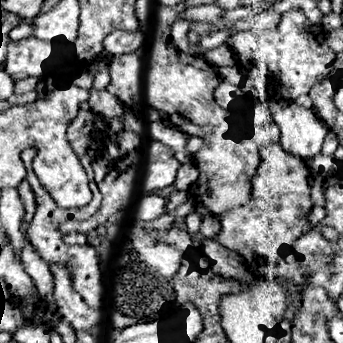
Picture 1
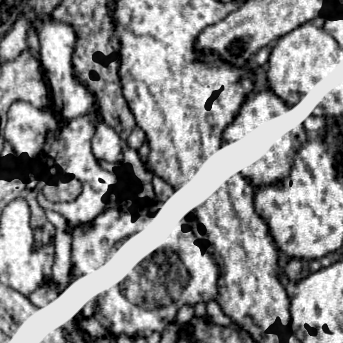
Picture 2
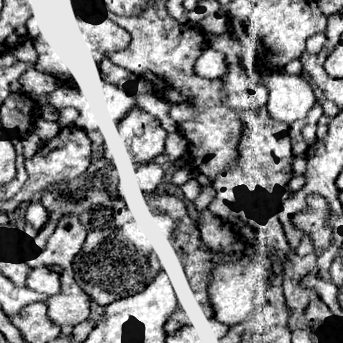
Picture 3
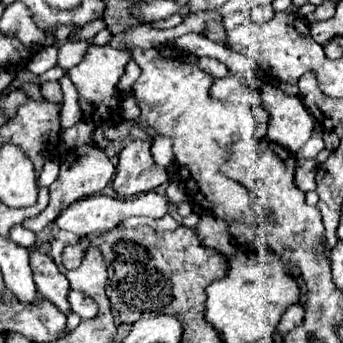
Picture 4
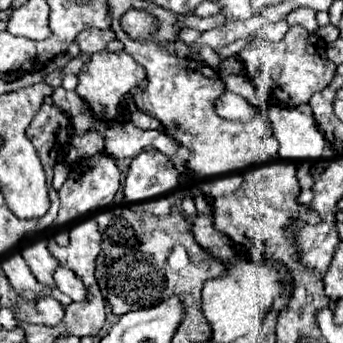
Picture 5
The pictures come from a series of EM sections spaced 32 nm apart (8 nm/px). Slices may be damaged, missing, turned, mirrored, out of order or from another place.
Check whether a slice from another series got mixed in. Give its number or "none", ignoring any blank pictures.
2

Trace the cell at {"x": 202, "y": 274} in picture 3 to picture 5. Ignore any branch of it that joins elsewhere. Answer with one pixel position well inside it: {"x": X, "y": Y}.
{"x": 136, "y": 270}

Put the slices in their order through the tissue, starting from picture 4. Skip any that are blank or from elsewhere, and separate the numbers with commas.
4, 5, 1, 3

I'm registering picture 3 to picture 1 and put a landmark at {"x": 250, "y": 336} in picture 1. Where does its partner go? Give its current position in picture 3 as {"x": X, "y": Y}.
{"x": 238, "y": 303}

